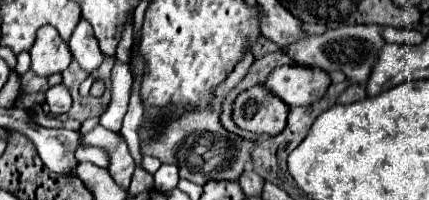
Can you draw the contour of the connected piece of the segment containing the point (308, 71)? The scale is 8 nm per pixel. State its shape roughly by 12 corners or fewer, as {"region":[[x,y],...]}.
{"region":[[276,68],[264,86],[288,106],[310,106],[330,76],[318,68]]}

